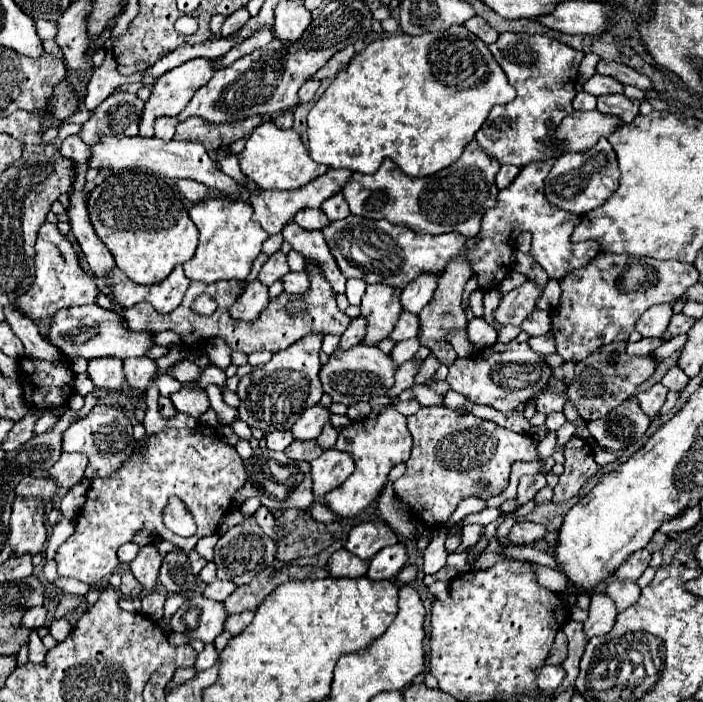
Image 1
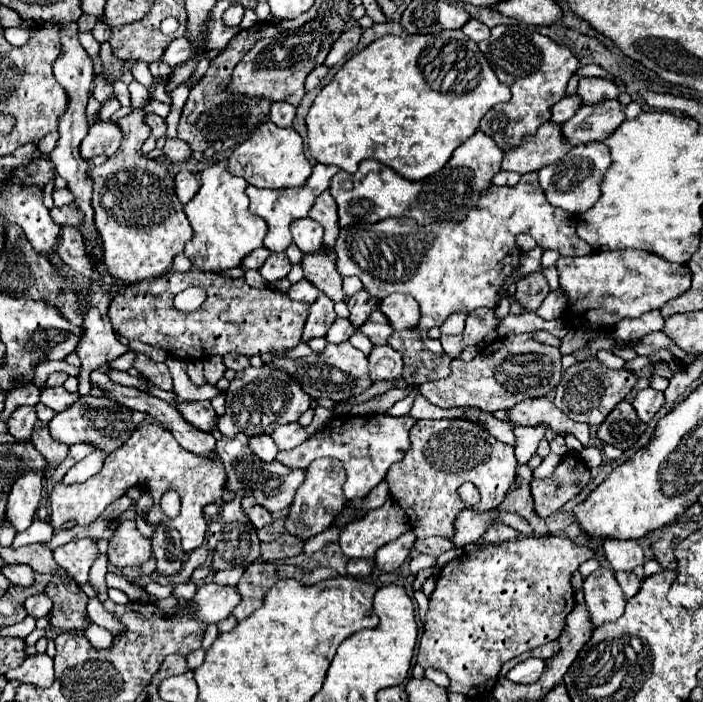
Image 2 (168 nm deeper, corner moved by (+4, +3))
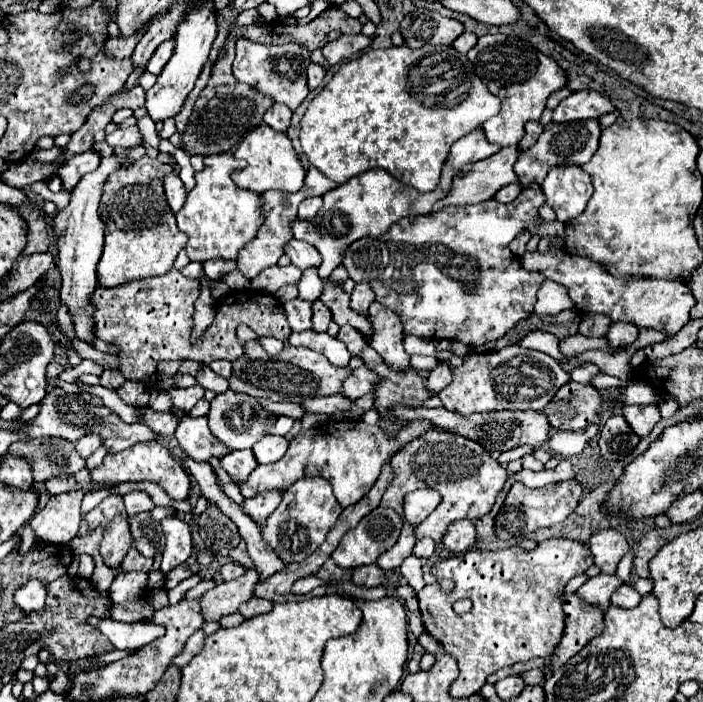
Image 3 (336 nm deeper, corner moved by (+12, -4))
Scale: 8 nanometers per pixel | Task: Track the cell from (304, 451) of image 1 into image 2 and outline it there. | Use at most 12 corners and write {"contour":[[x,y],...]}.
{"contour":[[338,415],[276,461],[336,457],[366,497],[410,447],[416,419]]}

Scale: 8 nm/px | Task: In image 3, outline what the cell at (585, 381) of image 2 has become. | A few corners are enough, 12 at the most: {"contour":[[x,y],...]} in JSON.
{"contour":[[568,382],[542,410],[556,430],[584,430],[608,400]]}

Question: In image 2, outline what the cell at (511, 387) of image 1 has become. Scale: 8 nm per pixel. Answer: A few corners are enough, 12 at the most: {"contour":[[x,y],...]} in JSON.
{"contour":[[532,333],[484,345],[420,385],[438,407],[494,413],[546,397],[562,353]]}

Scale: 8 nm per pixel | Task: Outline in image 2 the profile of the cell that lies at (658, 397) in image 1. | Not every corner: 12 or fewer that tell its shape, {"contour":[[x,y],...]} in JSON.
{"contour":[[652,387],[638,391],[634,405],[648,423],[664,405],[664,393]]}

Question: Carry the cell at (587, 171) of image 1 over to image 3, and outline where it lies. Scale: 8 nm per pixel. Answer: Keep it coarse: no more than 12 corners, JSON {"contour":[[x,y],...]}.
{"contour":[[582,166],[548,170],[542,190],[556,220],[570,222],[592,196]]}

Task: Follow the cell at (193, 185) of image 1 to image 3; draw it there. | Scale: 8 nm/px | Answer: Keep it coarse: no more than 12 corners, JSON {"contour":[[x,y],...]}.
{"contour":[[178,174],[164,178],[172,212],[184,206],[188,190]]}

